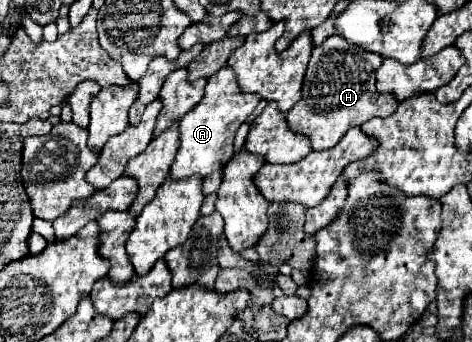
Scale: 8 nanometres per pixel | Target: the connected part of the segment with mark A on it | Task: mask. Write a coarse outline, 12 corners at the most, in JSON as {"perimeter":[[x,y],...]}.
{"perimeter":[[229,66],[179,122],[169,176],[209,176],[233,158],[237,128],[259,104]]}

